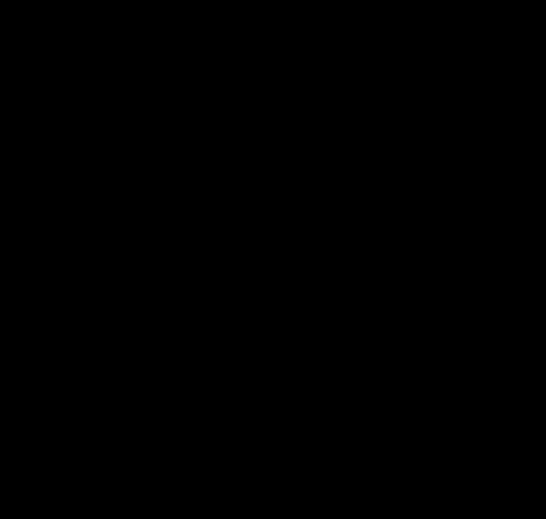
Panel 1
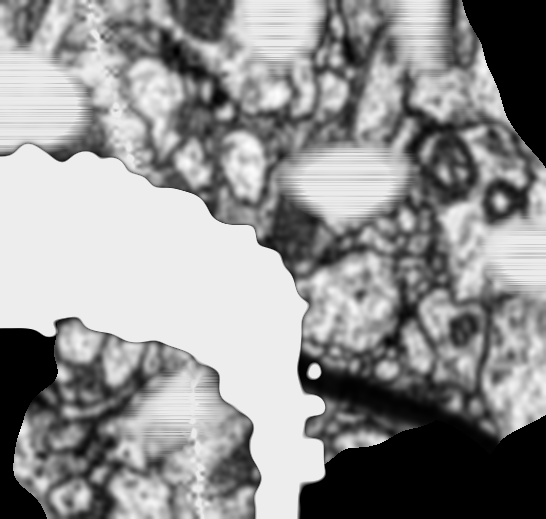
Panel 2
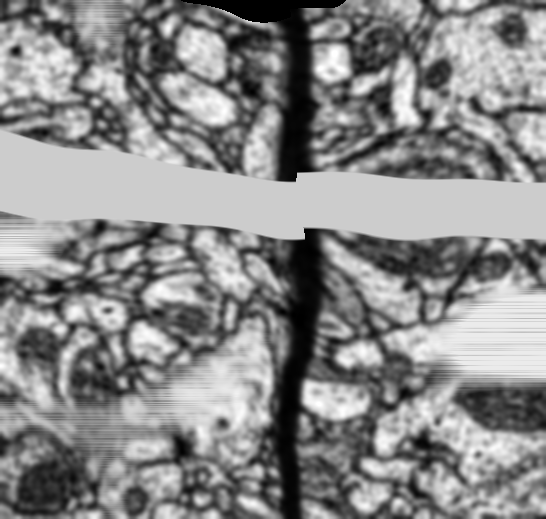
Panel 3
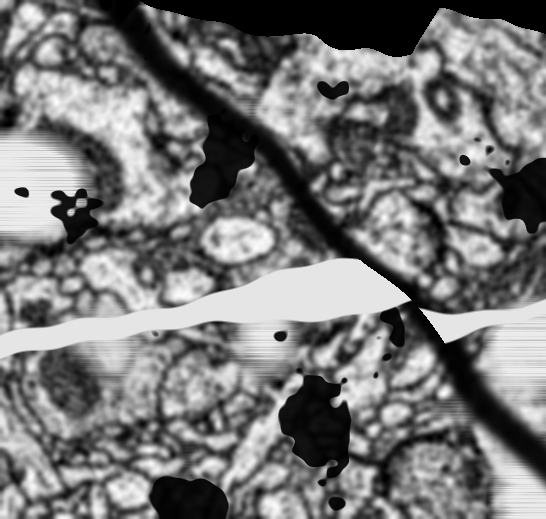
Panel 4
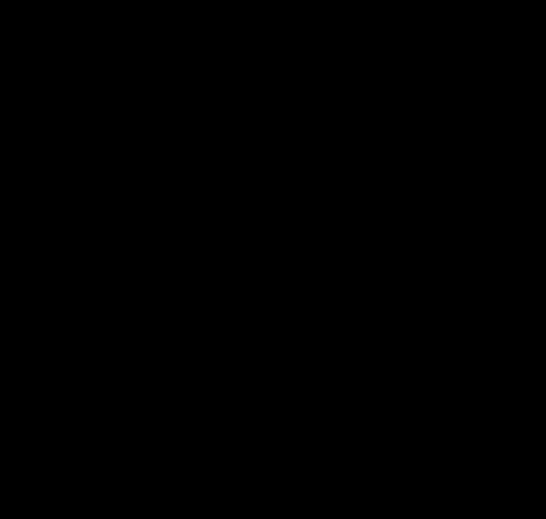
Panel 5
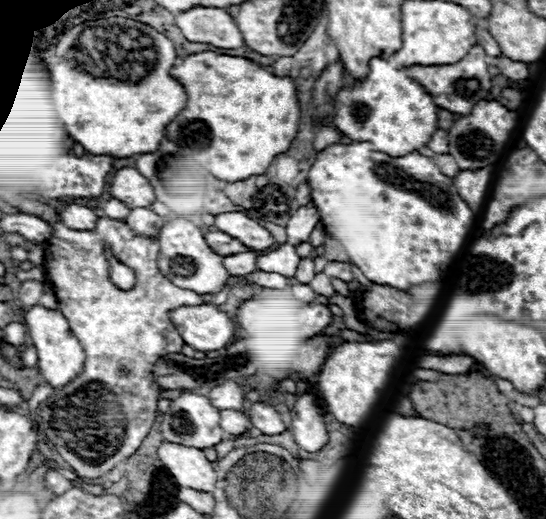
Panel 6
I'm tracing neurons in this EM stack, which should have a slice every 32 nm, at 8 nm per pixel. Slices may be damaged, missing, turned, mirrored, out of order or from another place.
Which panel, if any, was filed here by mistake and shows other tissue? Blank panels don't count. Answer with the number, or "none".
6

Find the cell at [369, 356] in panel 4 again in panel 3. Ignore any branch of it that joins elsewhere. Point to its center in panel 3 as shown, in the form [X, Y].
[223, 259]

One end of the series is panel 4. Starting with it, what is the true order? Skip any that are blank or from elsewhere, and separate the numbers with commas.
4, 2, 3

